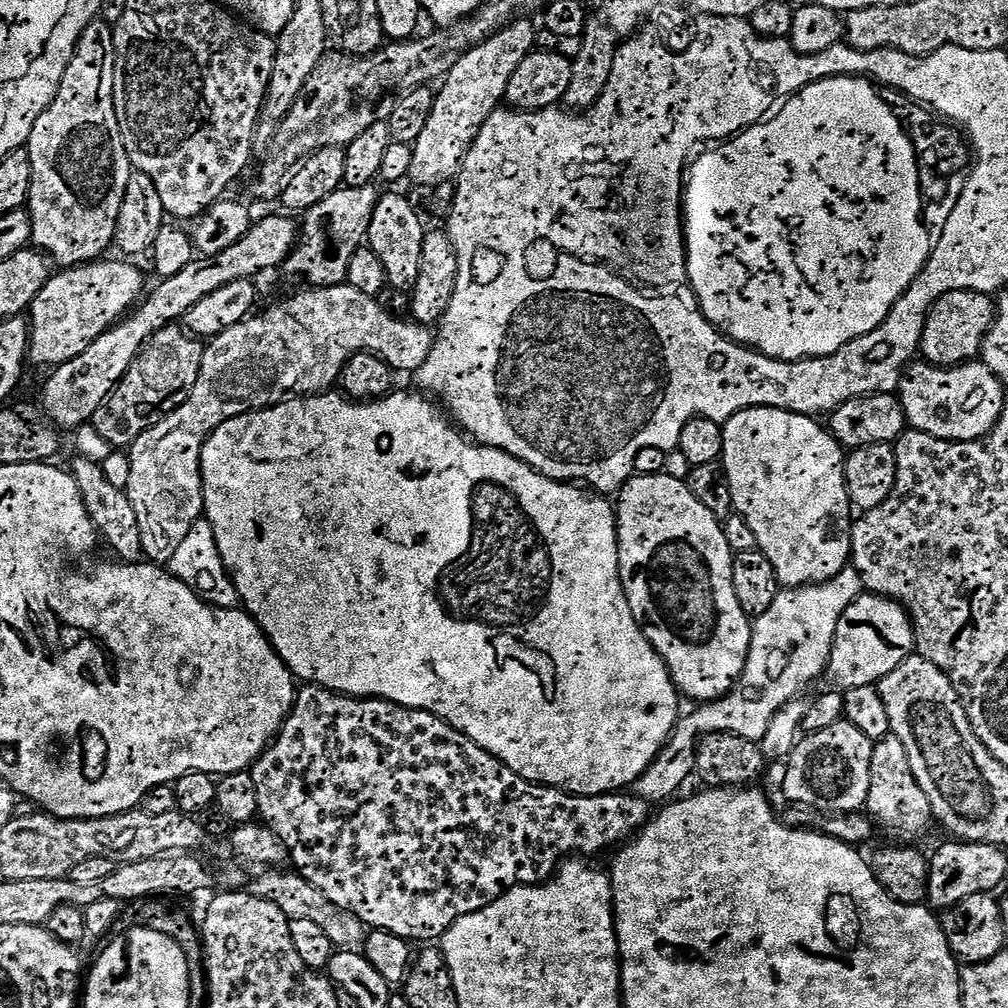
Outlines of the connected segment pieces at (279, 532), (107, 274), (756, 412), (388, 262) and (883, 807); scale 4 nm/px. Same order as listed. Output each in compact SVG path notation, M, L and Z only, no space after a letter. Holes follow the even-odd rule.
M329 390L315 396L301 396L295 400L284 400L280 404L275 404L273 408L263 408L257 412L247 412L238 418L230 418L230 422L222 422L222 426L218 426L218 430L210 434L210 438L204 443L200 459L202 482L204 483L204 516L214 526L214 538L218 542L222 562L228 567L228 574L232 577L236 593L240 596L240 604L246 609L248 615L264 629L265 636L271 640L273 648L284 659L293 677L301 681L304 679L304 682L309 685L327 688L346 696L379 698L389 700L391 704L401 704L404 708L419 708L421 712L433 712L439 720L444 720L451 728L457 728L466 738L482 746L492 756L497 756L506 766L510 766L510 770L517 772L523 780L530 780L534 784L560 788L574 796L608 796L616 794L612 792L618 791L619 788L631 789L636 780L655 762L656 756L663 751L669 736L681 719L680 700L682 701L682 696L672 676L668 673L664 659L650 646L650 642L642 634L630 610L630 602L626 598L620 581L616 509L613 501L603 500L600 497L603 495L592 490L585 490L575 483L546 478L541 472L535 472L526 462L502 450L486 448L473 442L467 435L462 434L461 429L431 399L415 391L414 393L400 391L393 391L392 395L385 396L383 400L373 402L353 402L336 390ZM228 438L294 438L294 470L292 466L290 468L288 466L284 468L280 464L272 466L270 470L266 470L270 474L266 474L262 482L260 482L260 476L254 478L254 474L252 478L248 478L244 472L240 472L240 468L236 468L232 474L232 466L228 464Z
M101 258L90 264L77 264L74 268L57 271L57 276L56 273L49 275L46 286L42 286L30 309L28 360L31 363L59 366L78 358L78 354L82 354L82 350L86 350L90 342L94 342L103 332L113 327L141 299L145 291L144 276L132 265L135 263L125 262L123 259L108 259Z
M747 408L738 414L734 414L728 420L723 421L724 429L724 455L722 467L730 482L730 494L732 495L732 507L744 519L746 527L752 531L756 539L755 547L766 558L770 558L770 566L778 574L781 585L785 589L809 588L812 584L825 584L833 580L844 568L849 567L852 554L852 526L854 523L854 509L852 500L848 497L848 483L844 473L846 463L846 449L844 449L832 436L827 427L820 425L819 419L811 416L803 416L797 412L787 412L777 408Z
M392 192L381 195L374 206L374 214L370 218L370 230L366 241L367 247L378 254L382 261L382 270L386 270L387 287L396 292L411 293L412 287L418 282L418 265L422 263L422 242L426 235L426 227L420 221L416 208L404 196Z
M894 735L875 741L870 758L870 794L866 812L874 821L877 829L888 831L889 841L908 846L934 824L930 798L922 794L922 786L918 786L918 778L914 778L914 770L910 770L910 758L906 754L906 746Z

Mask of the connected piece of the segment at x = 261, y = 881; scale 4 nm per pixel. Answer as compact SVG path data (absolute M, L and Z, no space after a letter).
M284 870L261 871L257 875L260 877L256 880L256 888L254 887L255 895L261 896L263 900L274 902L274 906L278 906L278 910L282 910L282 914L286 914L289 921L301 920L316 923L337 949L356 950L363 945L366 939L366 926L357 916L334 906L334 902L330 902L330 898L326 898L326 894L322 894L322 890L310 886L310 882L306 882L306 878L302 878L299 872L280 871Z

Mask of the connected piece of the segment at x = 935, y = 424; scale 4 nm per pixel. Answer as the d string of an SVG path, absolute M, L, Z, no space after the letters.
M916 362L905 371L898 389L909 425L915 431L943 440L983 440L1006 411L1004 392L1005 385L1000 383L998 377L983 362L969 362L955 368L937 368L935 364Z

